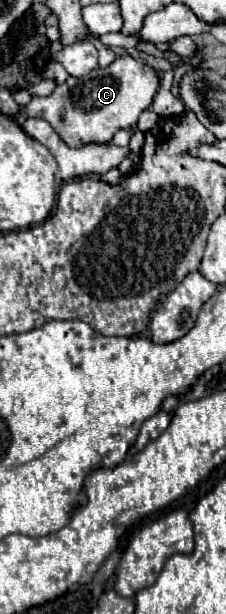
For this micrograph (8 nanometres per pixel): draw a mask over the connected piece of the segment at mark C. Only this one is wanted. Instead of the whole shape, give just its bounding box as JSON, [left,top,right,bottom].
[17,54,159,148]

